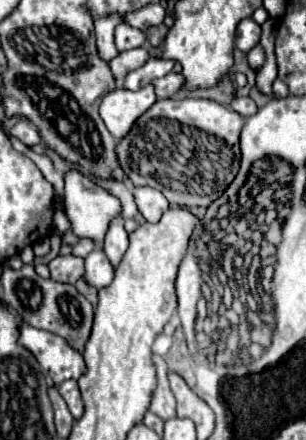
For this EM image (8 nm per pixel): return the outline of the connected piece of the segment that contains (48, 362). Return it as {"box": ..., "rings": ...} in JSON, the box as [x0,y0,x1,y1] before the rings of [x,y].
{"box":[18,325,86,385],"rings":[[[22,325],[18,341],[34,353],[40,367],[54,381],[54,385],[60,385],[66,379],[80,379],[86,373],[86,361],[82,353],[70,349],[66,339],[58,337],[56,333]]]}

